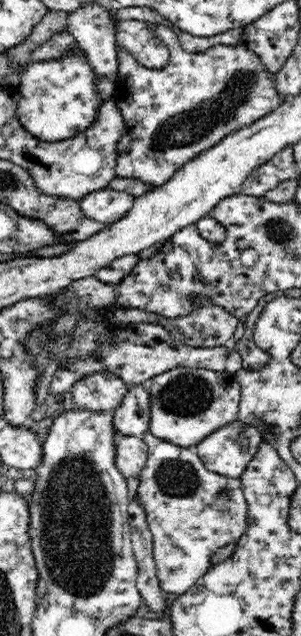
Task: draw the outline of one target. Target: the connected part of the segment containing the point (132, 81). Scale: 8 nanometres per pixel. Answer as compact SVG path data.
M158 26L155 30L169 51L169 63L164 68L146 68L128 51L118 50L120 78L115 83L112 96L112 101L118 105L126 121L126 133L131 136L131 150L118 155L116 174L122 178L136 178L148 184L150 190L157 189L173 178L201 151L208 150L223 137L258 121L285 103L285 99L275 90L275 75L268 73L262 61L245 45L219 44L208 48L206 52L188 52L179 44L179 38L172 29Z

